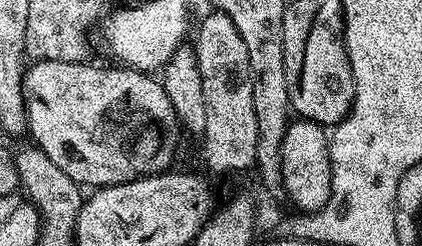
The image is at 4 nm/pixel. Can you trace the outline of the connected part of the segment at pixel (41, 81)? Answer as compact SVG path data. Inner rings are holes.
M32 61L24 71L27 136L81 187L121 185L169 168L176 153L178 122L163 84L139 69L103 69L84 61Z

